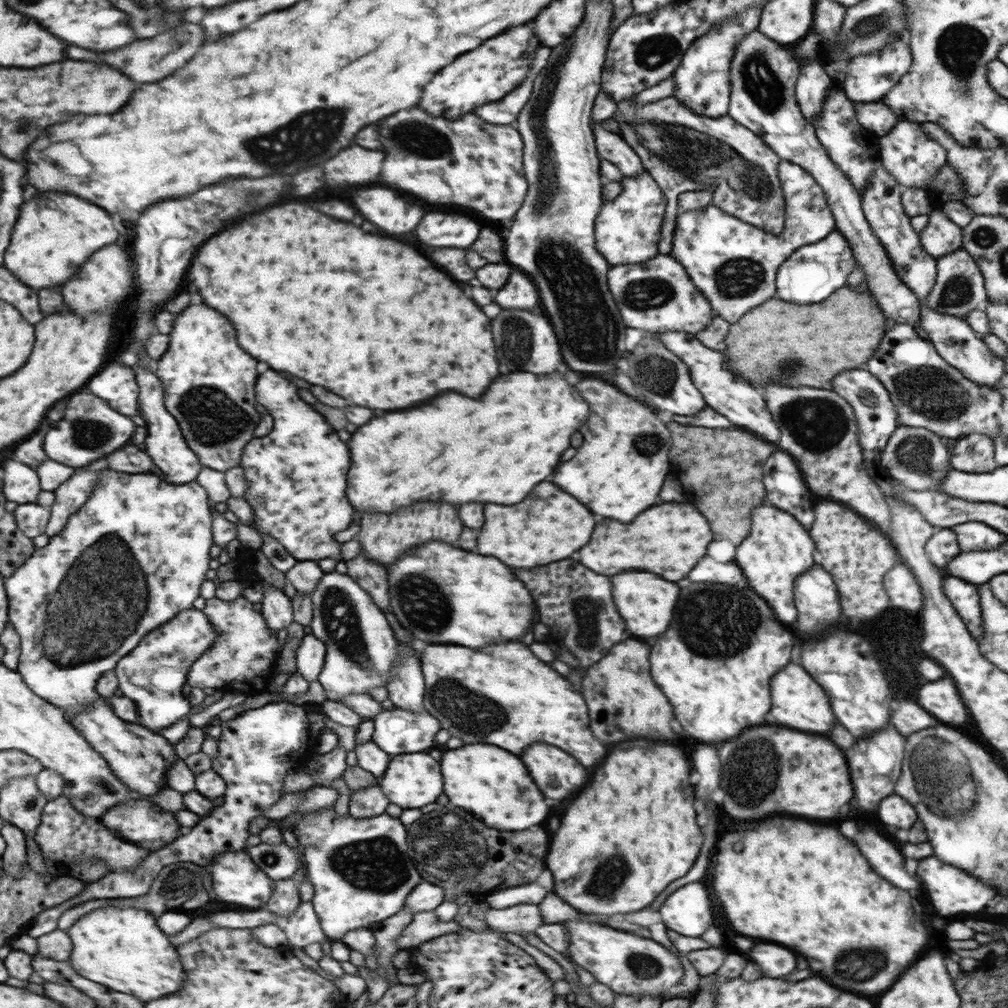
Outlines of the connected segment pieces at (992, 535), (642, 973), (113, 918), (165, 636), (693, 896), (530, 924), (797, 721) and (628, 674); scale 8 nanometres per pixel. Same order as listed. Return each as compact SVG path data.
M965 522L963 526L955 525L950 528L957 536L957 544L961 550L987 550L995 548L1003 542L1005 536L995 532L993 528L981 522Z
M566 920L562 924L568 929L569 957L572 962L590 972L596 982L607 986L617 994L659 994L673 988L683 968L679 958L661 944L633 932L621 931L607 925L585 920Z
M107 906L79 918L67 933L75 942L71 964L93 982L103 982L113 990L135 994L143 998L143 1002L169 996L185 984L187 972L181 964L181 956L149 912Z
M193 607L182 610L171 622L155 630L155 634L143 638L135 654L127 654L127 658L119 662L114 670L121 684L120 690L137 702L141 716L139 725L158 732L173 726L175 722L180 722L181 718L187 718L193 712L193 706L183 696L183 686L187 682L187 674L190 674L189 668L198 661L197 658L201 658L211 649L211 645L215 645L217 637L219 630L215 630L211 618L203 610Z
M695 882L677 888L671 896L667 896L663 906L659 908L659 914L663 924L669 930L675 930L677 934L693 936L693 938L707 934L707 930L711 930L711 922L715 922L715 902L711 902L711 886L703 886L703 882Z
M516 904L502 909L483 911L483 920L491 930L501 933L533 933L537 926L543 924L543 917L536 904Z
M791 664L791 666L785 666L783 670L779 670L779 674L775 674L775 682L771 682L771 702L775 702L775 706L771 706L771 716L781 726L787 726L793 730L829 732L835 724L835 718L831 714L831 706L829 706L829 698L815 684L815 680L811 676L797 664Z
M625 640L587 669L587 678L581 682L581 694L591 706L591 730L601 742L623 742L635 738L647 740L673 740L675 734L669 726L673 712L671 704L659 692L649 676L647 646L635 640Z

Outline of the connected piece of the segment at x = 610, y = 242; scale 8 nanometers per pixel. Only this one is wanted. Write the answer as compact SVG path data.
M645 170L641 174L624 177L621 193L599 210L594 235L597 249L610 265L633 265L651 260L658 253L658 242L665 216L666 198L657 183Z

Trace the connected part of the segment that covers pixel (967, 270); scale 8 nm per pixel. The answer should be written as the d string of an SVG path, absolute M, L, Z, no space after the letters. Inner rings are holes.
M955 249L955 252L943 254L942 257L937 258L937 280L934 281L934 288L926 298L926 306L931 311L949 315L956 320L966 318L971 310L983 310L987 302L988 295L982 272L965 249Z

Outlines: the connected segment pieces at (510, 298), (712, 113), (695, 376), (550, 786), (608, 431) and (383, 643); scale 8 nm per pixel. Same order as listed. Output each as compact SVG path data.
M515 272L511 274L511 282L507 282L507 286L503 286L497 292L495 304L501 308L515 308L515 310L531 312L537 304L537 292L527 276Z
M757 6L747 8L733 18L719 22L714 29L695 40L683 53L681 64L673 72L673 97L683 102L683 106L689 107L695 114L706 115L707 118L719 118L729 114L731 62L743 37L757 28L760 14L761 10Z
M665 331L657 333L659 339L663 340L662 344L667 350L673 350L686 366L690 368L694 385L700 392L703 392L703 398L707 398L707 406L715 412L721 413L725 418L729 419L731 424L739 428L745 428L749 432L755 430L755 434L759 434L763 440L767 442L777 442L777 424L773 424L773 418L769 416L769 408L765 408L765 400L761 406L761 392L757 392L755 388L751 388L749 384L745 386L745 382L741 378L735 378L731 374L731 382L729 382L729 372L723 368L723 356L710 347L703 346L694 334L683 331Z
M535 744L521 756L531 770L531 778L539 782L539 790L551 800L561 800L587 782L587 768L573 756L547 744Z
M583 380L575 388L587 398L587 402L591 402L591 422L579 430L583 434L583 444L575 450L571 460L559 464L551 482L563 486L567 494L575 494L575 498L579 498L583 506L591 506L595 514L619 522L631 522L655 502L661 490L659 486L669 470L669 432L647 406L601 380Z
M333 570L321 578L321 584L311 595L314 619L313 635L327 645L326 666L320 674L320 684L327 699L335 701L349 695L369 695L371 690L385 687L398 660L397 640L385 616L361 584L348 573Z

